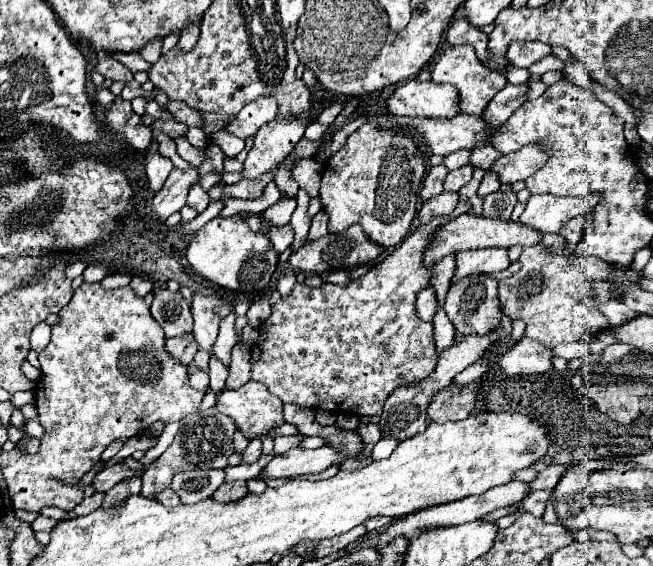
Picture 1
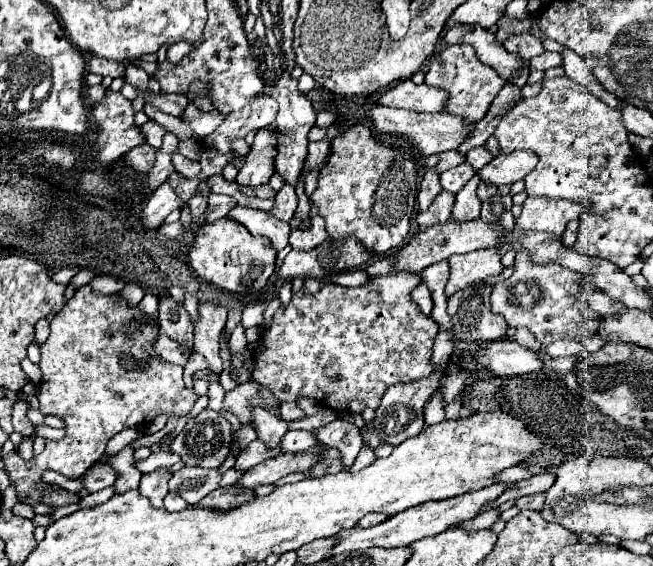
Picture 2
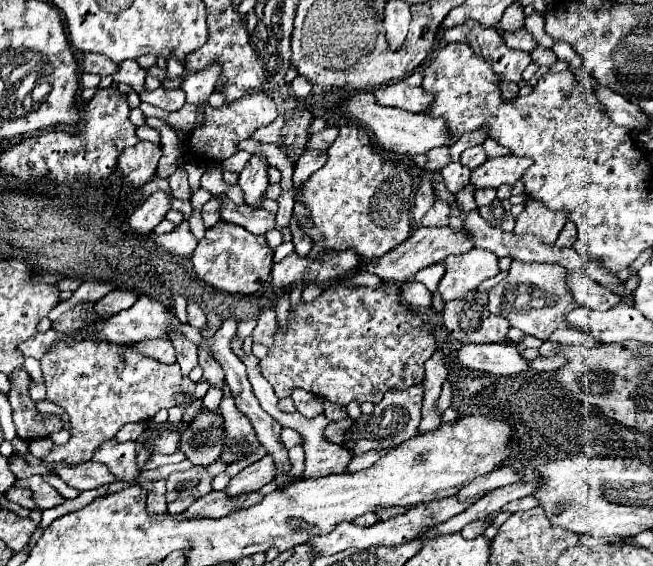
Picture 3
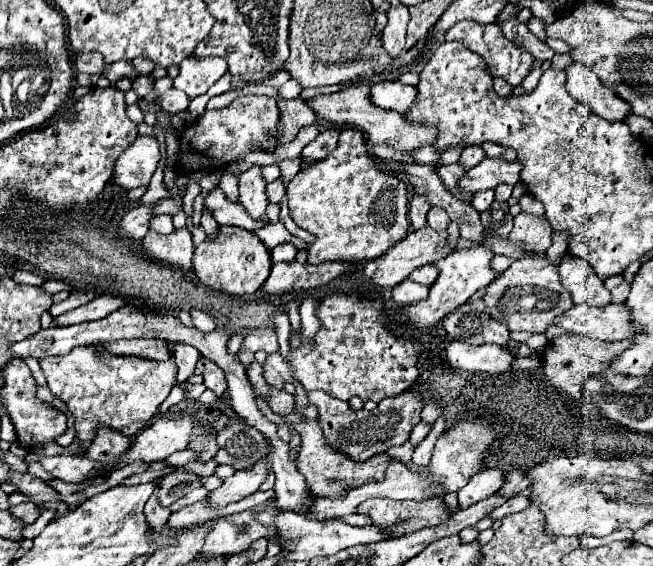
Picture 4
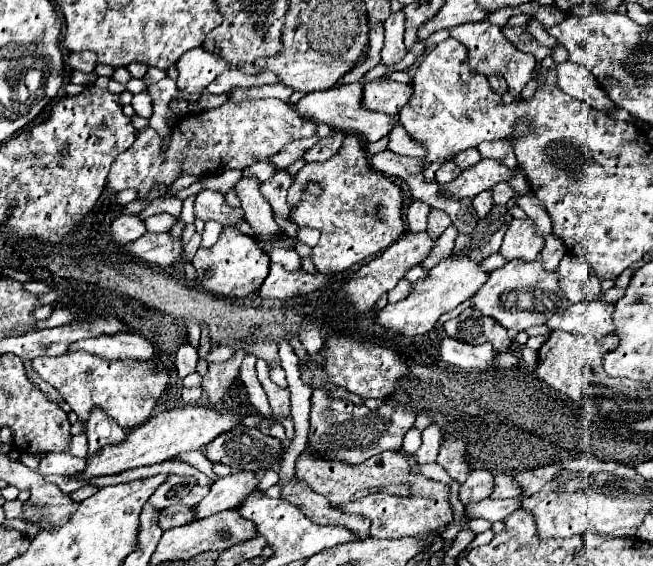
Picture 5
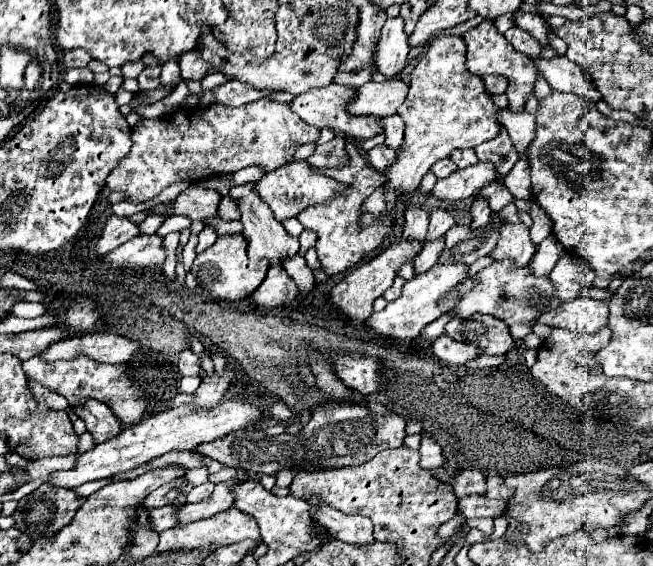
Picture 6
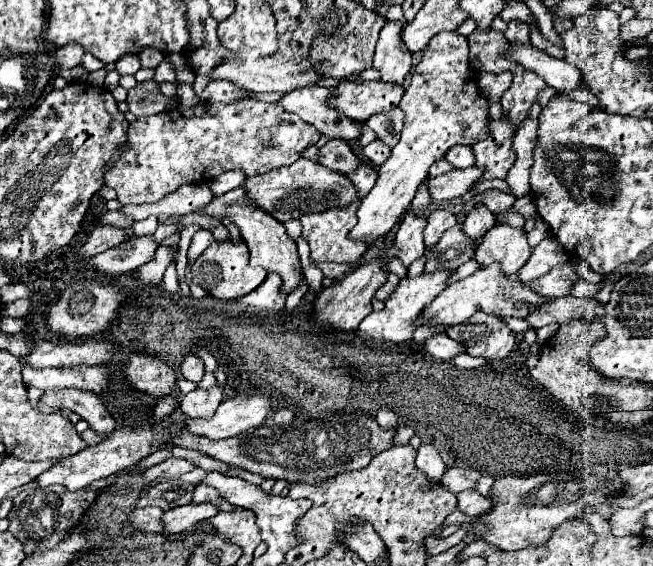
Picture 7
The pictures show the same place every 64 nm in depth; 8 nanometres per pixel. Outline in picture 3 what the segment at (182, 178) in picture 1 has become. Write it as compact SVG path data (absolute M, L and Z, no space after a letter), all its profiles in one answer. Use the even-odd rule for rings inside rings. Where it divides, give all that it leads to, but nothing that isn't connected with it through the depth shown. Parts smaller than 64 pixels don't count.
M156 192L128 218L128 226L132 232L146 236L148 232L154 230L154 226L166 216L170 208L172 206L170 206L170 198L166 196L166 192Z

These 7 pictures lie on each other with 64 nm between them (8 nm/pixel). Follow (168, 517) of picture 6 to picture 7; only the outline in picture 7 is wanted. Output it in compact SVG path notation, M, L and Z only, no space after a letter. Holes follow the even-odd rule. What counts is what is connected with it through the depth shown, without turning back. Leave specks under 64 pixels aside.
M134 508L128 514L128 526L132 530L156 534L156 532L162 532L160 516L162 516L162 510L160 508Z

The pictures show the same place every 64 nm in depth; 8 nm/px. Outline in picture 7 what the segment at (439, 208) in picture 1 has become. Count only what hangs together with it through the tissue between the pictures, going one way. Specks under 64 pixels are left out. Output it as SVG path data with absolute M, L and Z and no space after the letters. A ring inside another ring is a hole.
M434 210L428 214L428 224L424 228L424 244L434 246L440 236L456 224L456 216L448 210Z

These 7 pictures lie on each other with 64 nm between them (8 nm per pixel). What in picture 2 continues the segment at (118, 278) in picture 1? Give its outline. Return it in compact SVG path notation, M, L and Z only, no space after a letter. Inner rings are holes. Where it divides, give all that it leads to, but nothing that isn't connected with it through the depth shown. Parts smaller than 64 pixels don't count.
M96 276L96 278L92 278L92 282L88 284L96 294L116 294L116 292L120 292L122 288L124 288L124 284L122 282L118 282L116 278L112 278L112 276Z

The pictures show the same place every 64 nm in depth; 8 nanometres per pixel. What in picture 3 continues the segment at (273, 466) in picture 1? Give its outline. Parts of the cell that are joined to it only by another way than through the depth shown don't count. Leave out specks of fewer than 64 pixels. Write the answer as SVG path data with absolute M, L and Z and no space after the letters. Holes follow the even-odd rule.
M266 454L262 460L246 466L242 472L238 472L224 488L224 494L230 494L230 498L236 498L242 494L258 492L264 484L272 482L274 476L276 476L274 460L270 458L270 454Z

